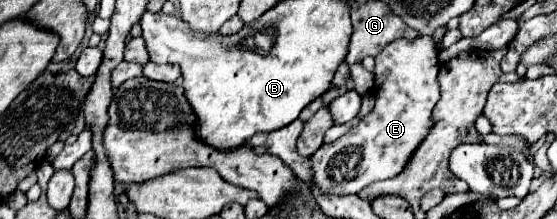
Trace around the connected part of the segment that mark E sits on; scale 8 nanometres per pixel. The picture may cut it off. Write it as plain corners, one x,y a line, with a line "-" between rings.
418,37
418,39
398,39
390,43
378,57
376,57
376,105
374,109
364,117
360,125
356,125
350,133
342,135
340,139
332,143
324,143
312,157
314,167
314,187
318,187
324,195
352,195
364,189
366,185
382,179
396,177
398,171
404,169
410,155
418,147
418,143
426,137
430,129
430,117
436,101
440,99
440,87
438,87
438,49
434,45
432,37

